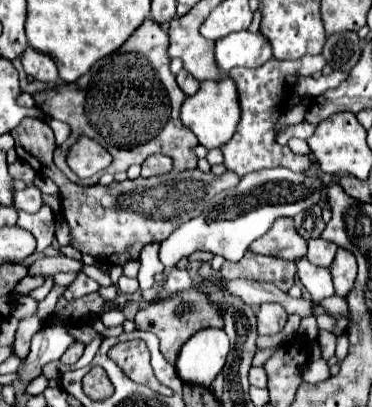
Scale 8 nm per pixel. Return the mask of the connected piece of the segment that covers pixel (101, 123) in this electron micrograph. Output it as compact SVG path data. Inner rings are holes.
M147 19L141 27L135 29L135 33L111 55L99 59L81 79L75 83L65 83L57 87L49 87L41 93L35 93L33 99L41 111L45 111L47 117L65 121L71 127L71 135L89 135L91 139L97 139L113 157L111 167L107 167L107 173L127 171L135 163L143 163L153 153L163 153L173 159L175 171L193 171L197 169L197 155L193 149L199 145L193 131L185 129L185 125L179 119L179 109L185 101L185 93L175 83L175 75L169 71L169 37L163 31L159 23L153 23Z

